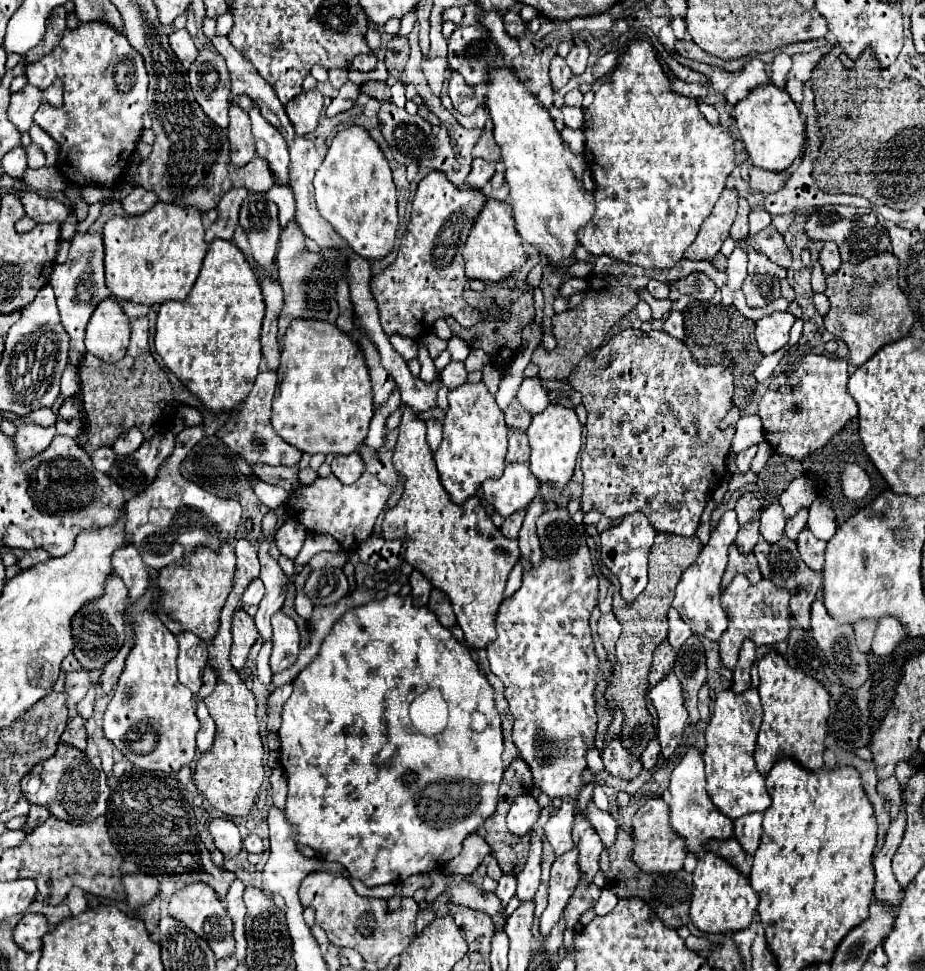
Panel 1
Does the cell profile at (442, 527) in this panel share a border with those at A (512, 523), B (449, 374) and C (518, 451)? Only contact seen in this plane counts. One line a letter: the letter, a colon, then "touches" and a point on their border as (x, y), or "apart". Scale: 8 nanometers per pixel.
A: touches (506, 536)
B: apart
C: apart

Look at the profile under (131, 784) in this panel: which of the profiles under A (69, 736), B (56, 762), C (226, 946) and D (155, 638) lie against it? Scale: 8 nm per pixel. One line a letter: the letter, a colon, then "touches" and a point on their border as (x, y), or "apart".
A: apart
B: touches (108, 799)
C: touches (207, 884)
D: touches (151, 770)

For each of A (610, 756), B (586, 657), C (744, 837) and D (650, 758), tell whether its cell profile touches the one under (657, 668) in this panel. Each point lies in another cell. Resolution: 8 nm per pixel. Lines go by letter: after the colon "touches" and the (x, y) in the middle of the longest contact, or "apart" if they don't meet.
A: apart
B: apart
C: apart
D: apart

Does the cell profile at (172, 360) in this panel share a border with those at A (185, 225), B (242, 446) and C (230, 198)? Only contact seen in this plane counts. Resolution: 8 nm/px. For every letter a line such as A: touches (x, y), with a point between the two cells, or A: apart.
A: touches (193, 283)
B: touches (248, 394)
C: touches (219, 237)

